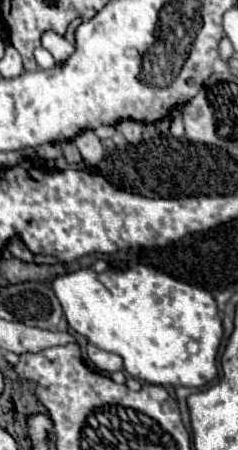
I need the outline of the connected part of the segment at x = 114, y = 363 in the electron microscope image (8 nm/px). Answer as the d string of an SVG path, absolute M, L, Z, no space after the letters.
M87 345L87 359L97 367L97 369L103 369L103 371L123 371L123 359L115 353L109 353L109 351L103 351L95 345Z

